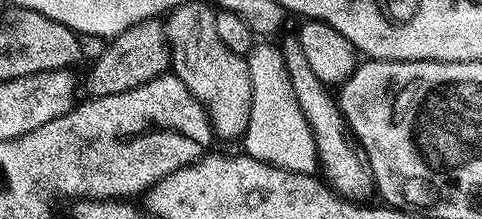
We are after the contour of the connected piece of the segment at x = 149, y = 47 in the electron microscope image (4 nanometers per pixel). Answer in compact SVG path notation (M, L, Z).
M159 19L134 24L128 30L113 37L104 52L91 63L86 80L87 92L91 97L111 96L126 93L163 75L170 66L170 50L166 41L163 23Z

